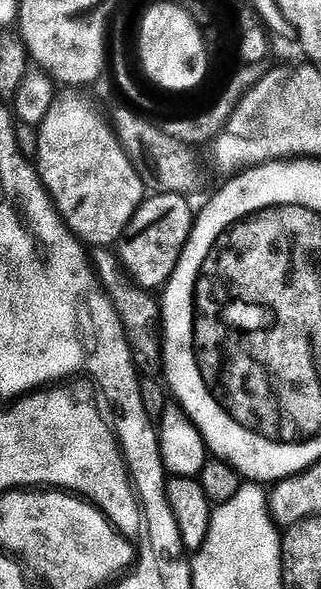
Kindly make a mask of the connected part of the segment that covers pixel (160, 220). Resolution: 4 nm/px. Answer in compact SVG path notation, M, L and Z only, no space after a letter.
M173 190L151 195L143 201L140 209L134 213L132 221L126 228L118 254L123 267L129 272L133 281L142 289L156 290L165 287L178 267L187 240L194 230L196 212L185 199L183 193Z

